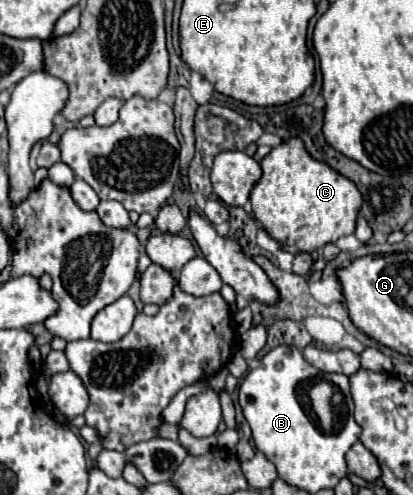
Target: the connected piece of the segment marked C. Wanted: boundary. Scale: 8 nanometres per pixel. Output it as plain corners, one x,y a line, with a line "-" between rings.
292,137
284,143
280,143
260,161
260,167
262,167
262,177
258,179
258,183
250,191
252,213
262,223
264,231
280,243
282,251
310,253
310,251
320,249
328,243
336,243
344,235
354,233
356,213
362,205
360,191
354,187
354,183
350,183
350,179
342,177
338,171
334,171
326,163
312,159
308,155
308,151
304,149
302,139

